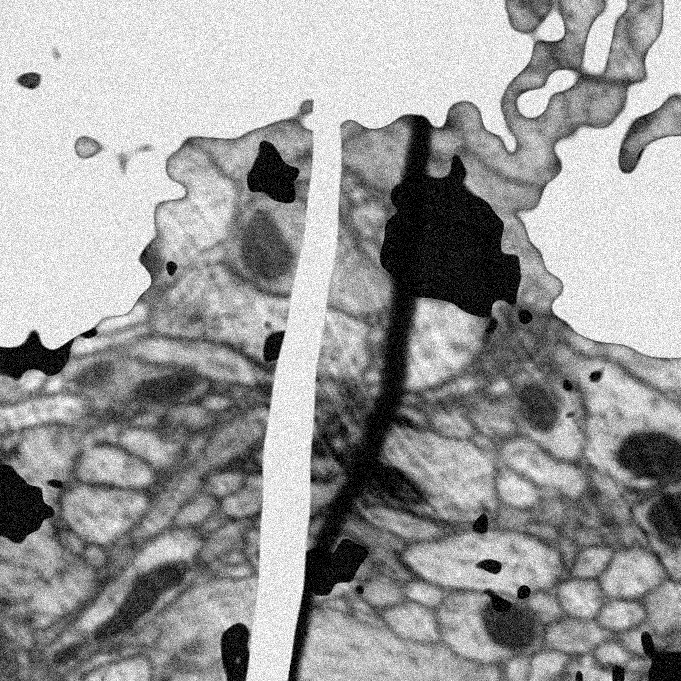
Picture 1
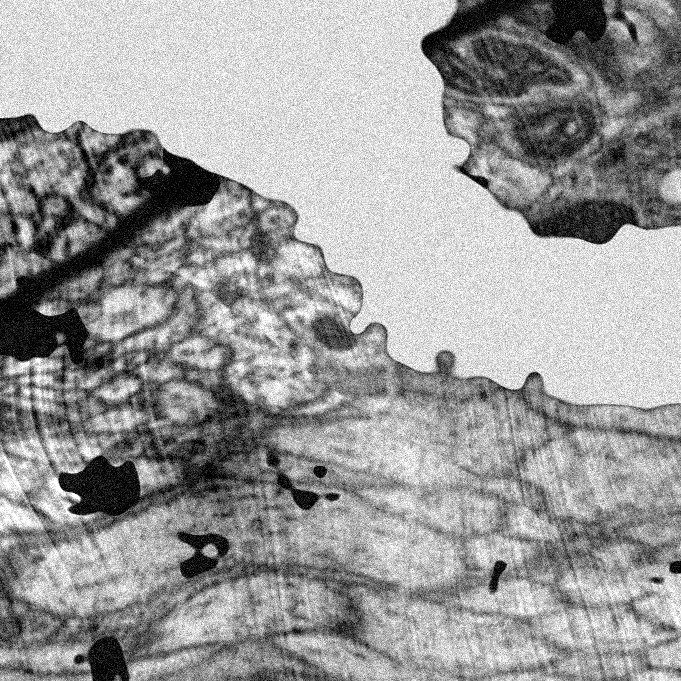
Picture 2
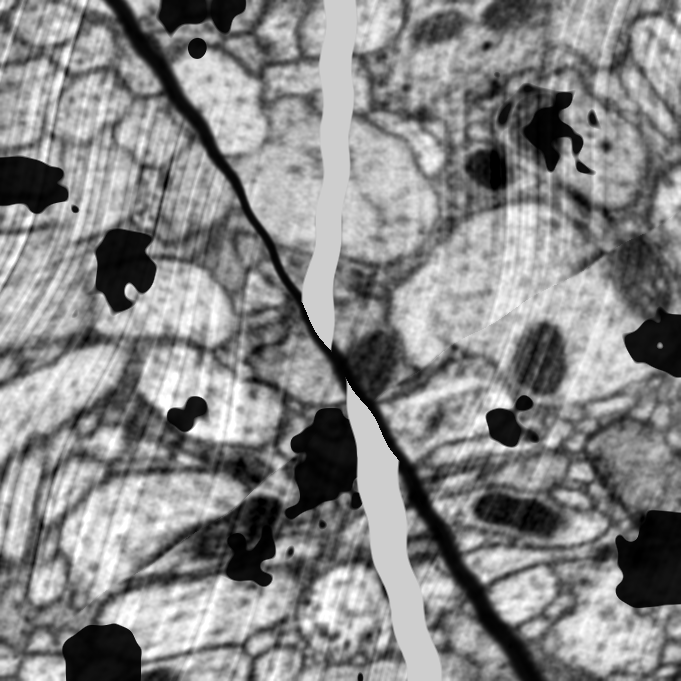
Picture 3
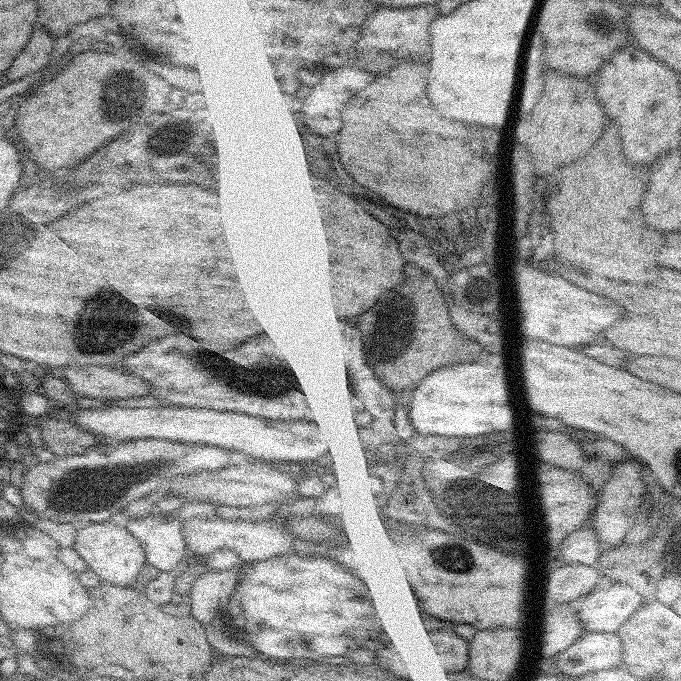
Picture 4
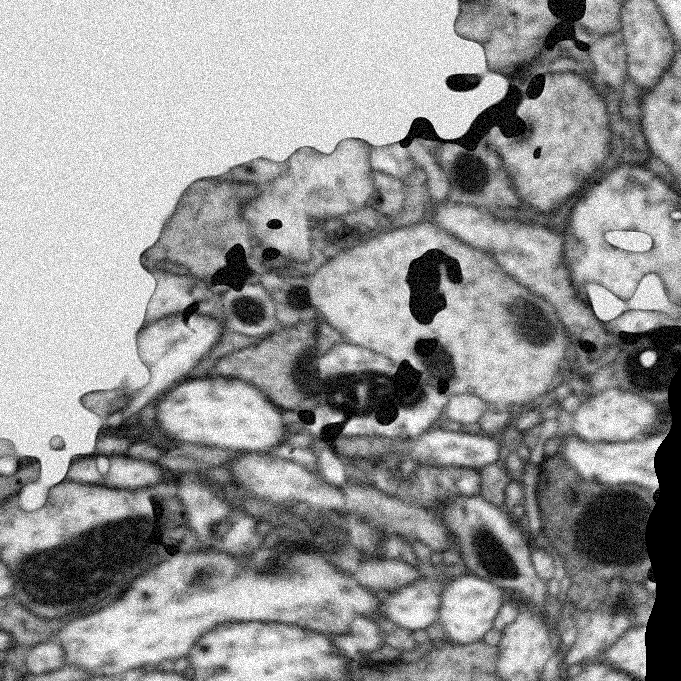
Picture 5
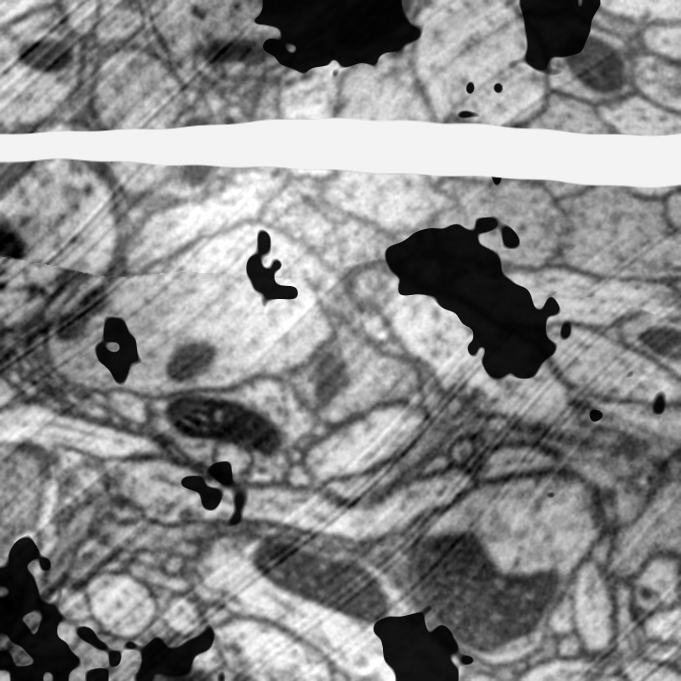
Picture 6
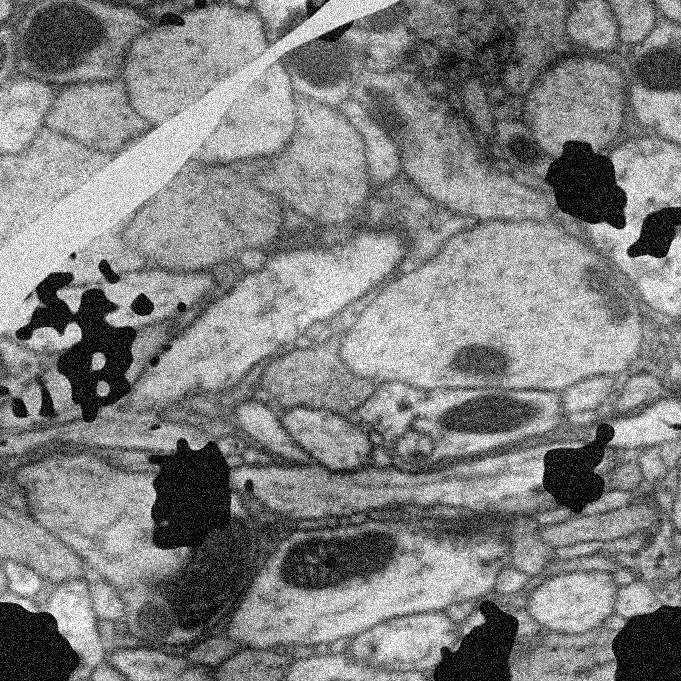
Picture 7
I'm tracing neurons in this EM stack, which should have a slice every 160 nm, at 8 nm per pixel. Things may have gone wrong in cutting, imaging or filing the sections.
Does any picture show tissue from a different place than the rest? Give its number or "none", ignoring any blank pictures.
2

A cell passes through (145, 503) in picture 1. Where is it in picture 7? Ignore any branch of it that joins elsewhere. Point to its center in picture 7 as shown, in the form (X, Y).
(576, 603)

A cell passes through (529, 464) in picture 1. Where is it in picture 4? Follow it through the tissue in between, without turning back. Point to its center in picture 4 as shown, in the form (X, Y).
(549, 448)

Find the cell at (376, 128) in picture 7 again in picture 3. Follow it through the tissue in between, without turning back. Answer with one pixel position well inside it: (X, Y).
(430, 154)

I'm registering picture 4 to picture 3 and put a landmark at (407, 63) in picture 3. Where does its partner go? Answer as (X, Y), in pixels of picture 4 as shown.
(313, 14)

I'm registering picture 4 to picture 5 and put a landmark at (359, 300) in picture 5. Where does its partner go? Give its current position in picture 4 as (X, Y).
(361, 266)

